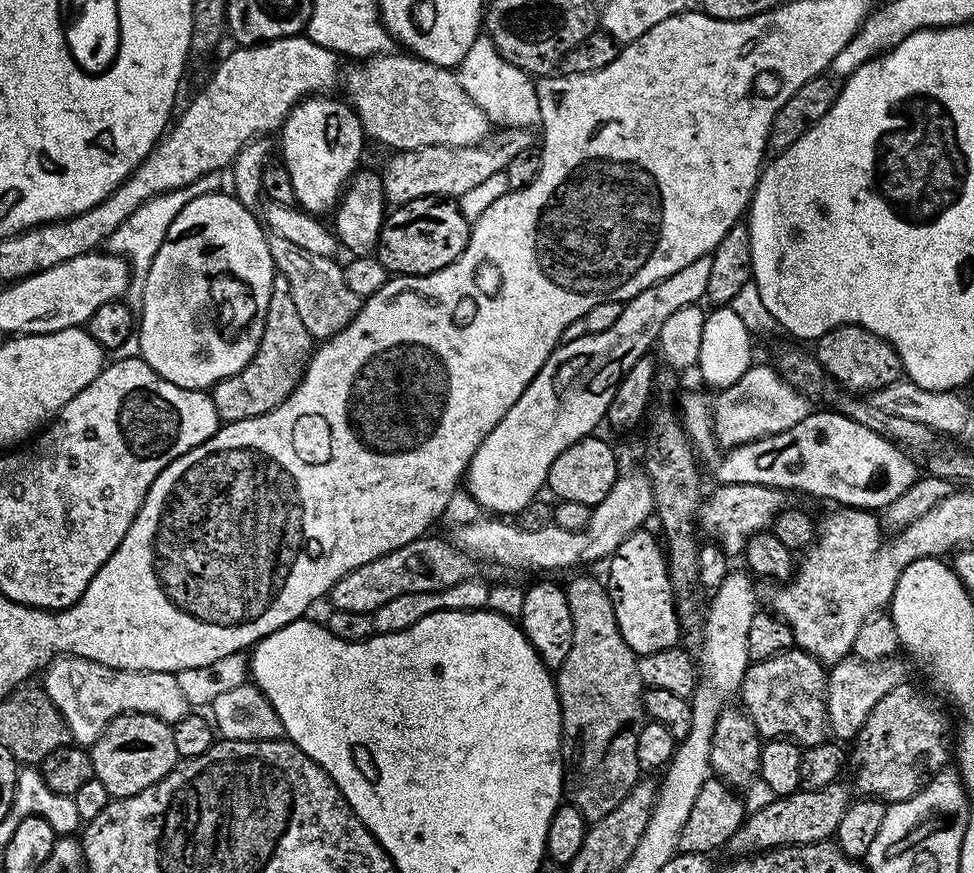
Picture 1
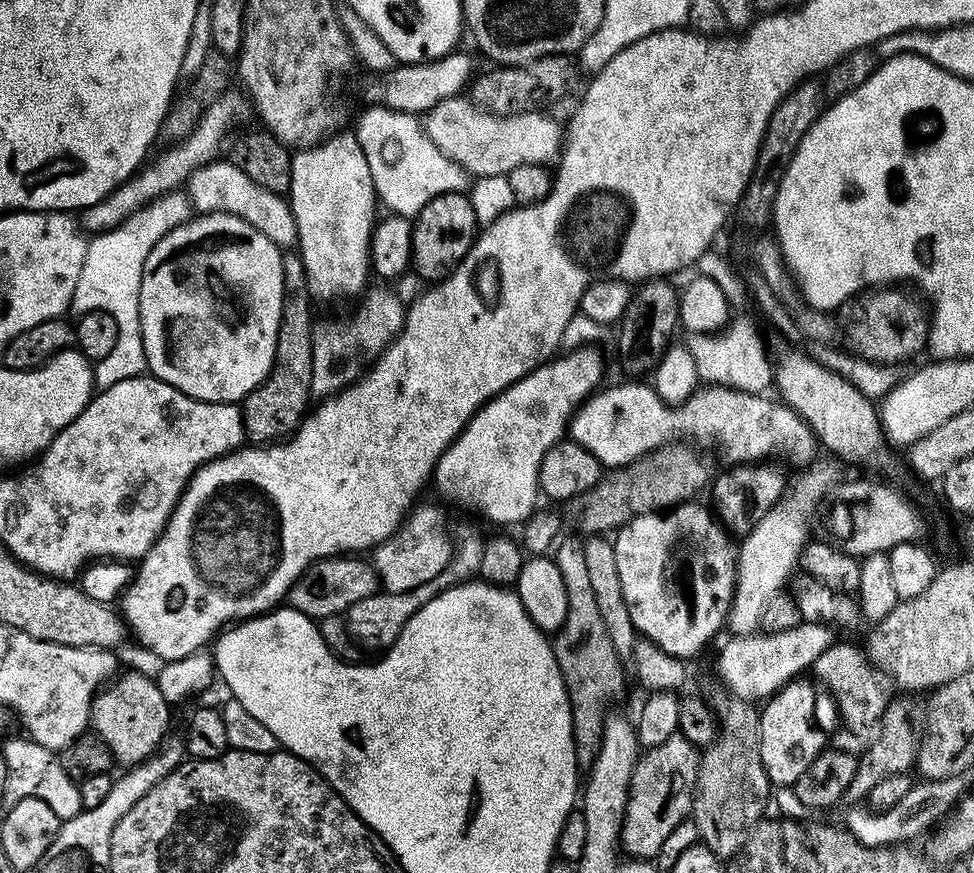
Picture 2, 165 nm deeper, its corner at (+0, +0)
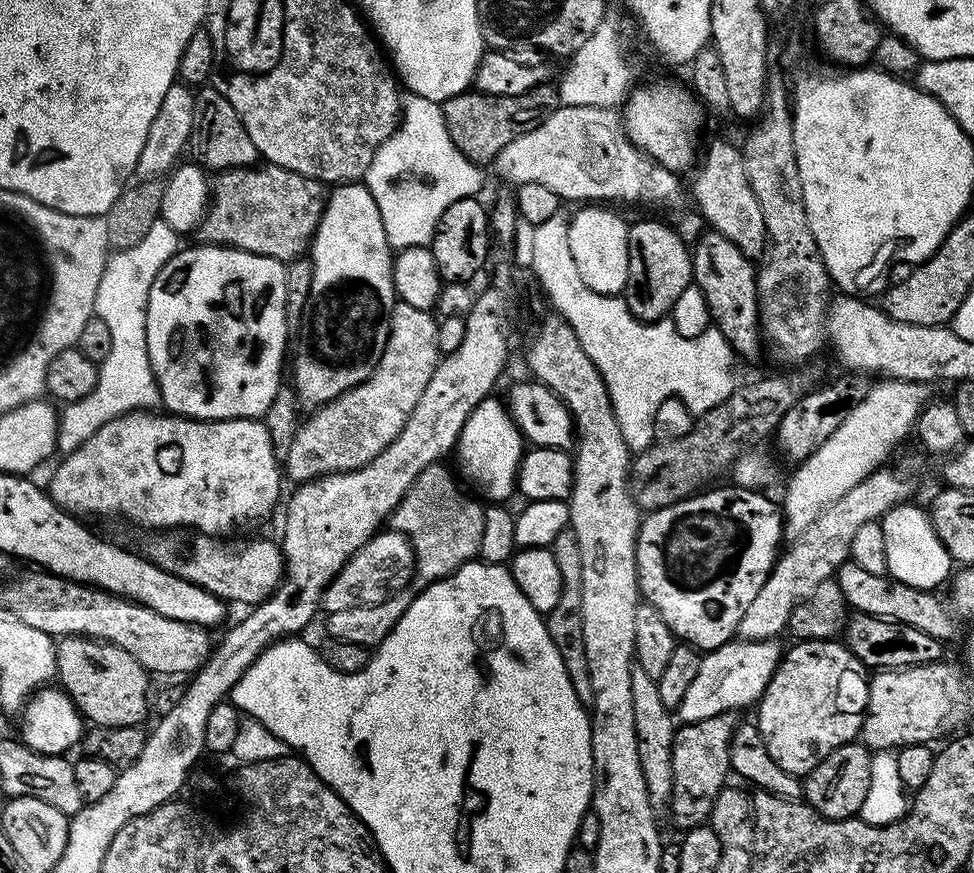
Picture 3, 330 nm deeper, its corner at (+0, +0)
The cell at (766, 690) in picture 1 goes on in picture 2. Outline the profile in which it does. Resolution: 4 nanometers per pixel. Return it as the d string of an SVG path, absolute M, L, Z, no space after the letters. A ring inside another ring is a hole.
M833 642L811 666L811 675L816 675L822 683L828 684L836 704L840 707L840 716L844 719L844 729L831 733L830 740L835 747L855 752L867 750L874 735L874 729L879 725L882 714L890 699L890 681L880 669L875 668L863 651L860 652L852 644Z

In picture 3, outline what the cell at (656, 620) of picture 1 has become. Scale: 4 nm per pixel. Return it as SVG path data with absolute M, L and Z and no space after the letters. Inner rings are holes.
M709 487L699 494L689 496L686 500L680 500L678 503L660 508L656 512L647 513L640 521L640 533L636 539L636 569L638 570L641 597L647 603L652 604L658 610L658 614L662 614L666 626L670 626L670 630L676 635L677 641L692 644L704 654L712 652L716 648L721 648L723 644L727 644L729 640L739 633L742 614L746 614L746 606L750 606L750 602L754 602L758 590L762 590L762 582L766 582L769 572L771 572L772 567L774 567L781 555L782 544L780 548L780 540L785 539L784 514L781 505L777 501L775 504L770 497L763 496L765 494L763 491L754 488L731 487Z

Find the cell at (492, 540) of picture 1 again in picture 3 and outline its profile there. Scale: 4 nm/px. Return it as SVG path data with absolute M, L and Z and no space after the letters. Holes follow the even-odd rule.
M381 530L355 552L328 584L321 605L327 613L341 613L342 610L380 604L411 583L415 564L415 552L407 536L399 530Z

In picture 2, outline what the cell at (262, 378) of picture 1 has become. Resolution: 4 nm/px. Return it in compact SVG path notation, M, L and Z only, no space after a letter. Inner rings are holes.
M288 250L282 255L284 301L278 330L278 342L272 368L260 385L242 401L244 434L253 445L263 446L283 441L300 426L309 411L312 390L312 304L314 297L308 291L308 275L299 251Z

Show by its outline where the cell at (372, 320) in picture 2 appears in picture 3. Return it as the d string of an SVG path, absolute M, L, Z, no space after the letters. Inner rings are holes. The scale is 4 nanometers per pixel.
M397 303L392 308L392 331L388 333L388 341L386 342L386 350L382 354L382 358L378 362L378 366L372 371L370 376L366 378L358 386L354 386L350 390L346 390L338 398L334 398L328 404L321 404L319 408L311 413L312 417L305 419L299 425L294 434L294 442L290 442L290 454L283 460L283 467L286 469L286 476L292 480L296 480L297 485L308 483L309 480L316 480L319 476L329 476L331 472L349 472L355 468L361 468L370 463L374 458L378 458L378 454L382 454L382 450L386 450L386 446L390 446L390 442L394 442L394 438L398 438L398 434L408 425L410 414L414 410L414 406L418 406L418 398L422 398L422 390L426 390L426 382L430 382L430 378L434 374L437 364L442 359L442 349L438 339L438 320L432 312L426 310L418 310L418 306L410 306L409 304Z

